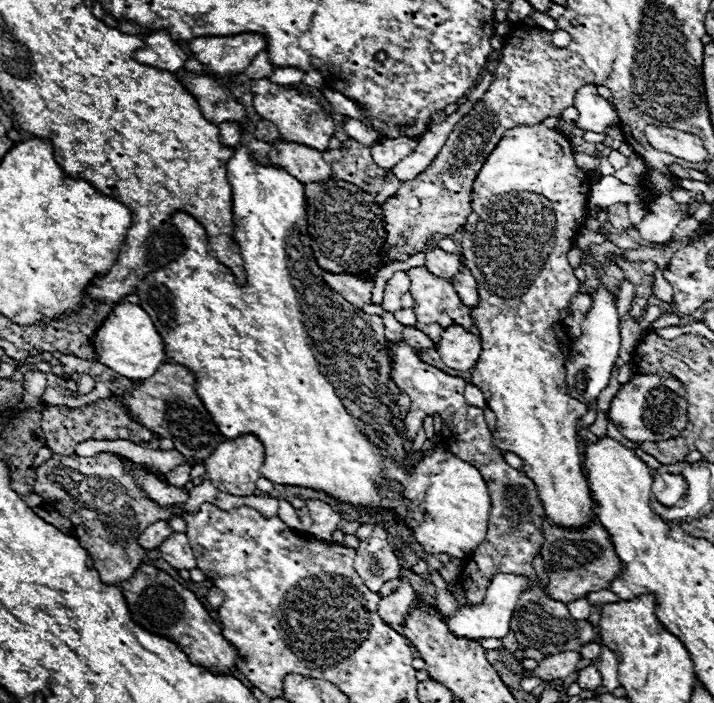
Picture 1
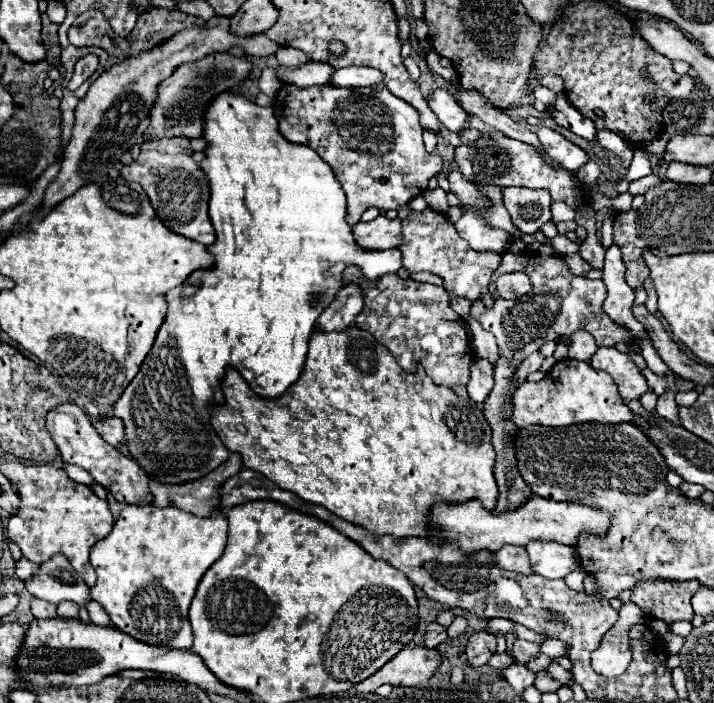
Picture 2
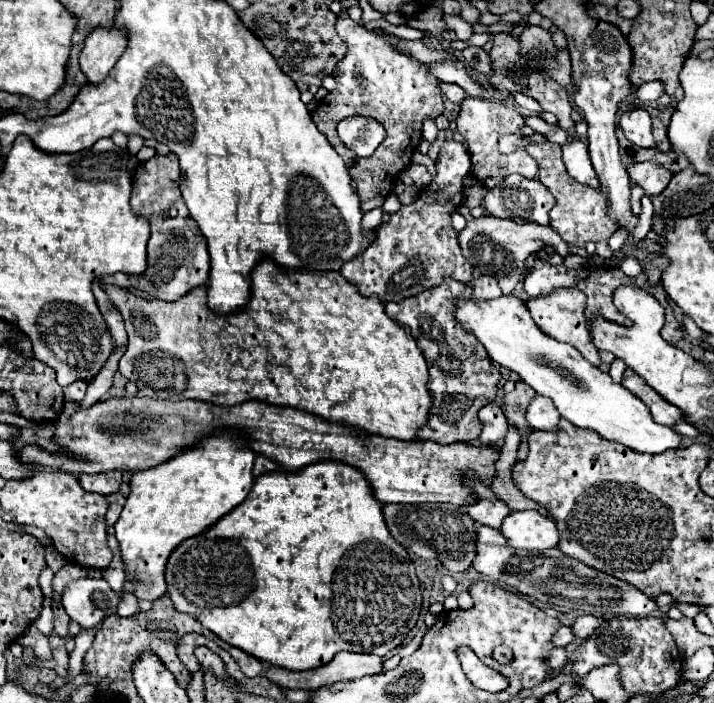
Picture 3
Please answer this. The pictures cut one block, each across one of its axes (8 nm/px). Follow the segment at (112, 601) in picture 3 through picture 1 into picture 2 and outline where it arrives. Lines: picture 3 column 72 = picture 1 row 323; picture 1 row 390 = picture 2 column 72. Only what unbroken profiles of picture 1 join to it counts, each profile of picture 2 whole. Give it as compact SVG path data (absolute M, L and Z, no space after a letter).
M62 554L42 562L38 572L24 580L24 586L32 596L54 604L70 600L78 606L84 606L90 600L86 582L74 572Z

